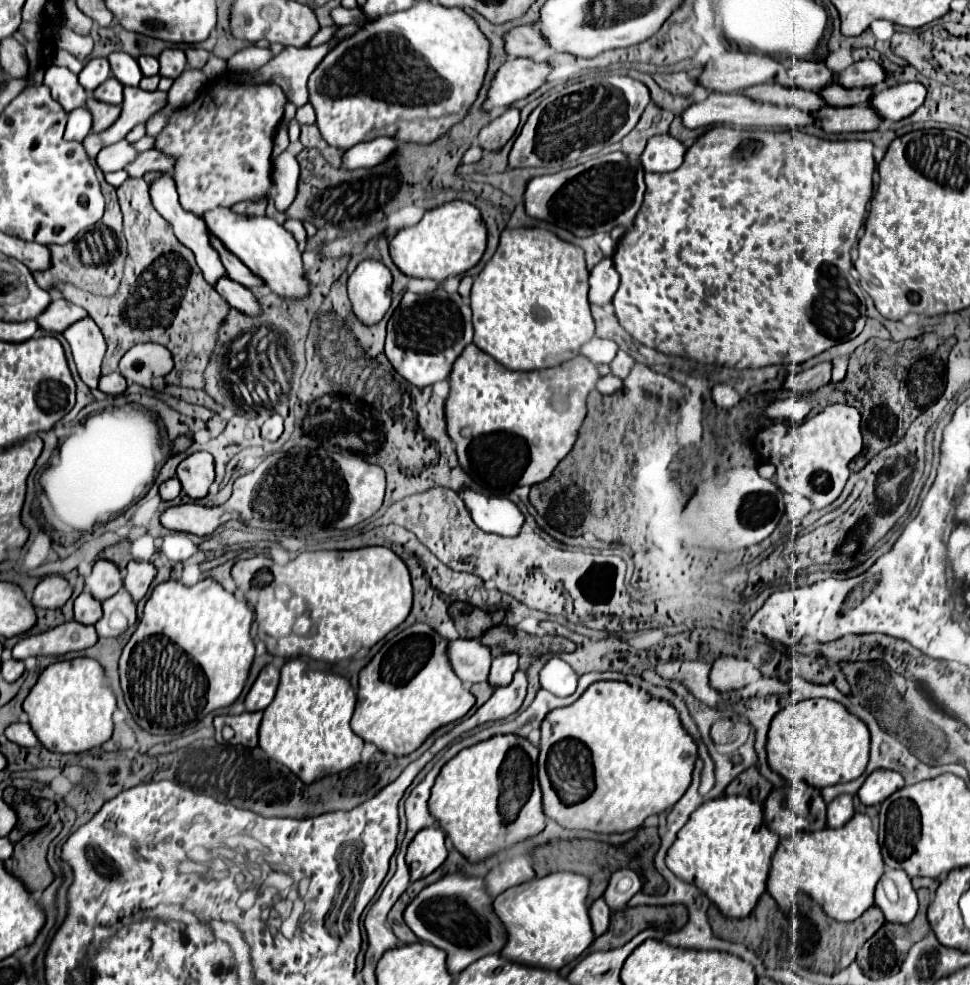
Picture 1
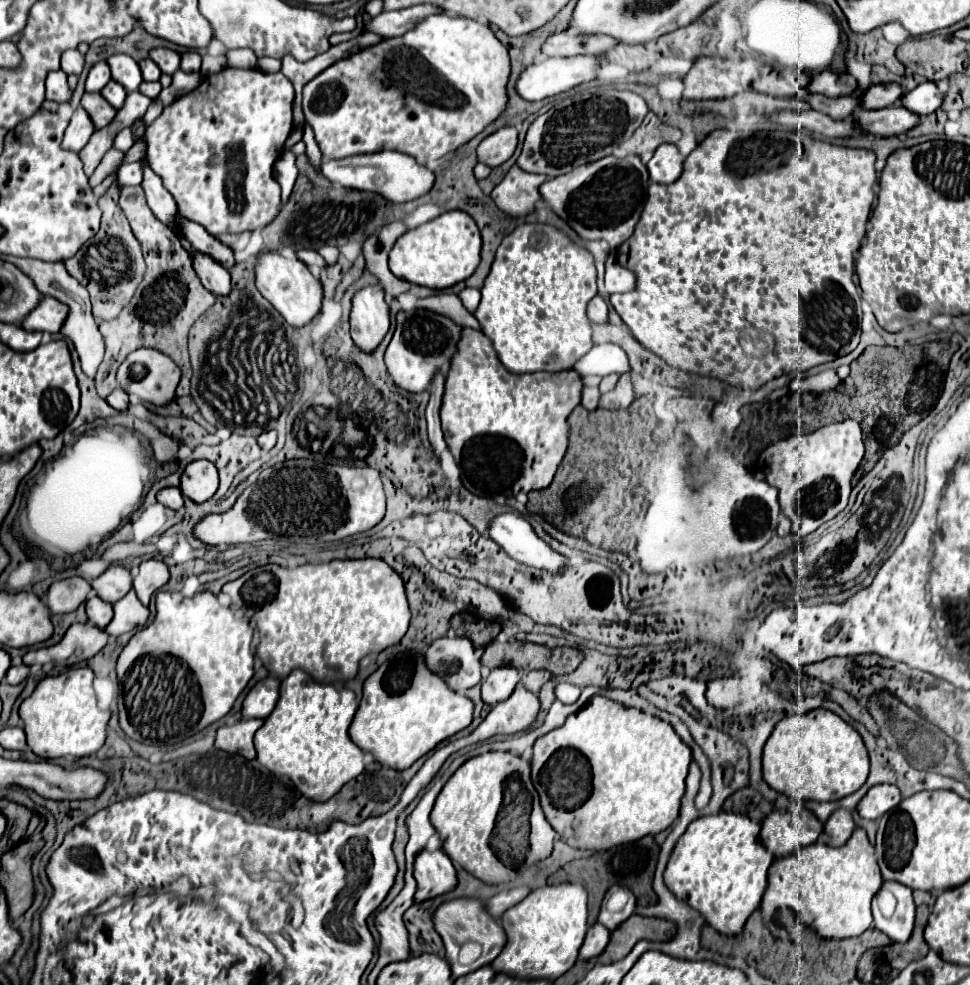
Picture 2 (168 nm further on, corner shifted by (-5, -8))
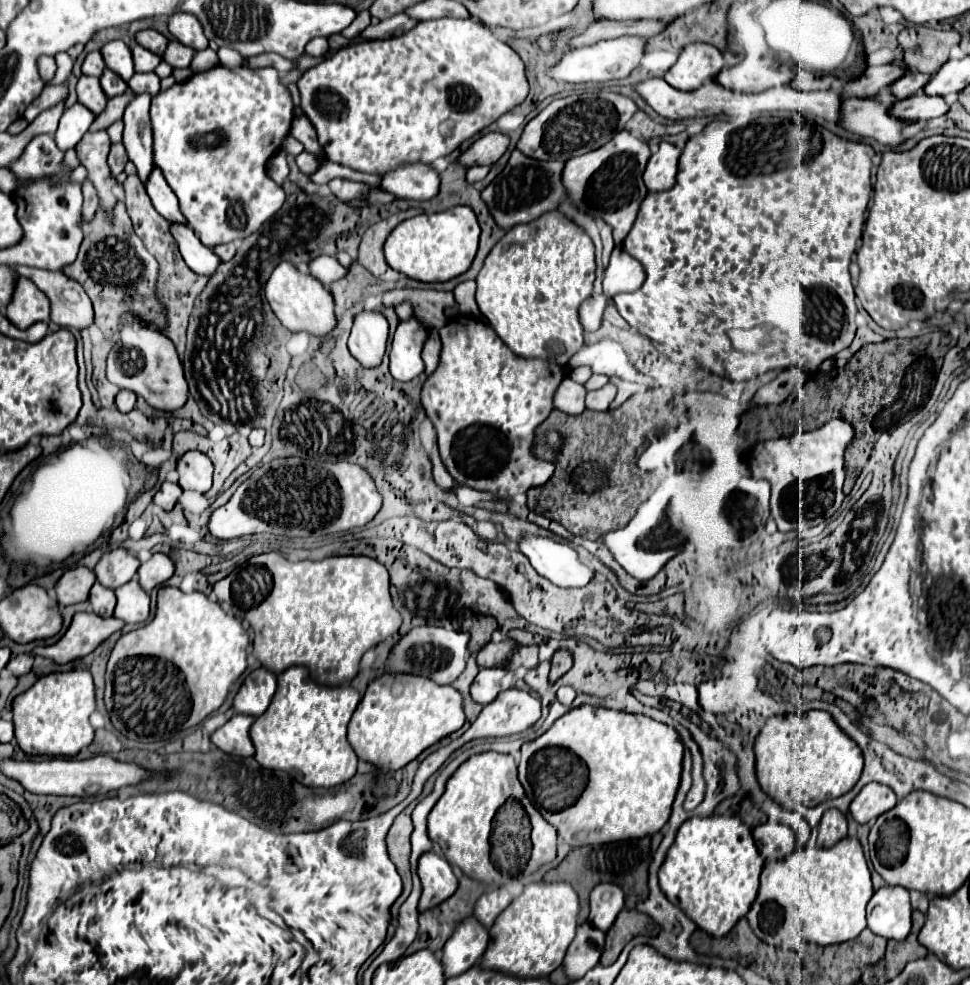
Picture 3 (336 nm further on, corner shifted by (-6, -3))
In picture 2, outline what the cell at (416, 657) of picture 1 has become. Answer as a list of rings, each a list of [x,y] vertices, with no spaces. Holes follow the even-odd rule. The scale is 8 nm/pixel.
[[[398,654],[384,662],[364,682],[362,698],[350,726],[350,738],[364,752],[370,752],[376,762],[394,770],[410,768],[412,762],[434,750],[436,744],[470,726],[474,714],[472,700],[448,688],[426,666],[422,654]]]

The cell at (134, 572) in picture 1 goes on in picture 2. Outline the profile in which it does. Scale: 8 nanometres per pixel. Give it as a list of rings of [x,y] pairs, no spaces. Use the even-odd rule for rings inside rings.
[[[144,560],[140,566],[138,566],[138,574],[134,576],[134,590],[140,598],[140,602],[144,602],[148,606],[152,594],[164,586],[168,582],[170,574],[168,574],[168,568],[164,562],[160,560]]]

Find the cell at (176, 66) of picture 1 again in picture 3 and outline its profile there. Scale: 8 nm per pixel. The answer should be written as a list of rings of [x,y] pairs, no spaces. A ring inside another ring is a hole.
[[[155,29],[139,31],[139,33],[135,35],[135,41],[137,41],[141,47],[145,47],[145,49],[157,53],[157,55],[163,55],[163,53],[165,53],[165,47],[167,47],[167,39],[165,39],[161,33],[157,33]]]

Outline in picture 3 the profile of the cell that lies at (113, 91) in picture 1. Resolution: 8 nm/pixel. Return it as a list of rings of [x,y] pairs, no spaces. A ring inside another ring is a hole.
[[[109,69],[103,71],[103,75],[99,77],[99,81],[101,81],[101,89],[105,91],[107,97],[121,95],[121,93],[127,89],[127,83],[125,83],[117,73],[113,73],[113,71],[109,71]]]

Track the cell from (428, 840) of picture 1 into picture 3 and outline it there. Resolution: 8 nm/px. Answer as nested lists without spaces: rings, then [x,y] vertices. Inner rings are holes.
[[[433,851],[421,855],[417,875],[423,885],[419,899],[419,911],[427,911],[449,899],[457,889],[457,877],[451,871],[451,865]]]

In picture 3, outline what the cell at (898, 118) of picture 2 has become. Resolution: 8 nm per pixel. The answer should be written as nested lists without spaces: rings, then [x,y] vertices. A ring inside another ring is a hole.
[[[925,93],[897,101],[891,107],[891,115],[899,117],[899,119],[909,119],[909,121],[915,121],[915,119],[927,121],[927,119],[945,115],[945,111],[949,111],[949,105],[943,101],[943,97],[931,97]]]

